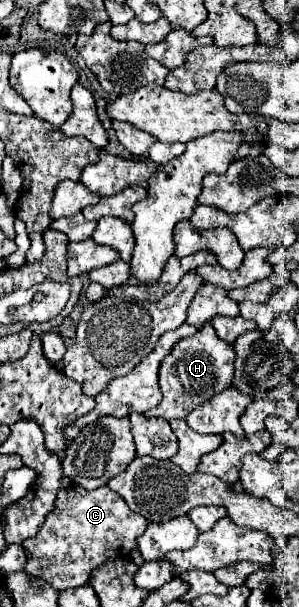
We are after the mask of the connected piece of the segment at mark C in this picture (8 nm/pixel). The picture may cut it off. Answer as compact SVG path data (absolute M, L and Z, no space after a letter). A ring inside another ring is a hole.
M66 487L56 495L54 509L46 515L46 523L34 539L24 541L24 549L32 553L26 573L40 577L58 591L86 585L92 571L108 559L130 557L138 547L138 537L148 529L148 519L130 511L130 507L110 487L86 491L82 487Z

